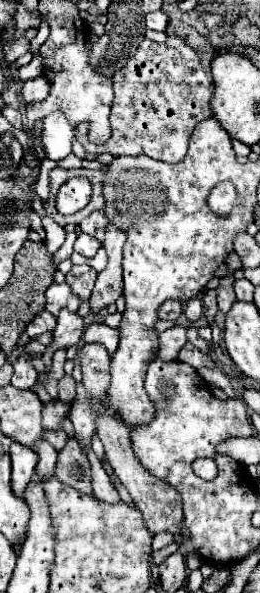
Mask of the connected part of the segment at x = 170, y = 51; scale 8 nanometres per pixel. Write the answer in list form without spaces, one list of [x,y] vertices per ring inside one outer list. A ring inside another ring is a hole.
[[[169,37],[165,43],[155,43],[149,39],[143,39],[141,45],[137,47],[135,55],[113,75],[113,89],[115,89],[115,99],[111,105],[111,137],[107,143],[97,145],[89,141],[89,123],[79,123],[79,143],[89,151],[89,153],[111,153],[111,155],[149,155],[157,161],[167,161],[167,163],[179,163],[187,155],[187,145],[191,131],[195,125],[207,117],[213,115],[211,111],[211,97],[213,97],[213,81],[211,77],[203,71],[197,53],[179,37]]]

